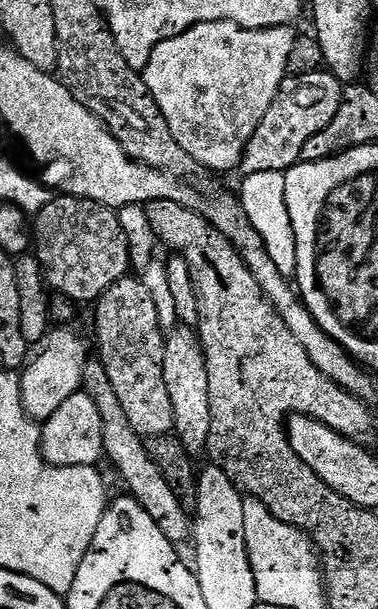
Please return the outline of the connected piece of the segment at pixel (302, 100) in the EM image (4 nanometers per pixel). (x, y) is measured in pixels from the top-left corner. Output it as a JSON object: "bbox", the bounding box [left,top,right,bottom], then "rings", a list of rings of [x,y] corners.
{"bbox":[241,69,343,174],"rings":[[[326,69],[287,77],[280,85],[268,113],[264,113],[260,125],[256,125],[256,133],[252,133],[242,151],[241,174],[285,173],[295,167],[302,158],[308,137],[316,137],[316,133],[320,133],[320,129],[325,129],[332,122],[332,117],[336,117],[336,109],[340,109],[342,104],[343,90],[343,83]]]}

